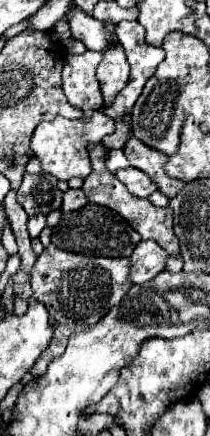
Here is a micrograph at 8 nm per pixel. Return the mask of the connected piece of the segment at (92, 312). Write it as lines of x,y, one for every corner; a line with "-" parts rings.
53,244
45,246
45,250
41,252
41,256
37,256
37,262
31,270
31,286
33,286
33,296
39,298
39,302
43,302
51,312
55,332
47,350
39,356
39,360
31,368
33,376
45,374
49,362
63,354
67,338
75,330
83,330
83,326
95,324
101,316
105,316
113,306
117,306
123,300
123,296
131,288
129,270
131,270
129,258
83,256
59,250

